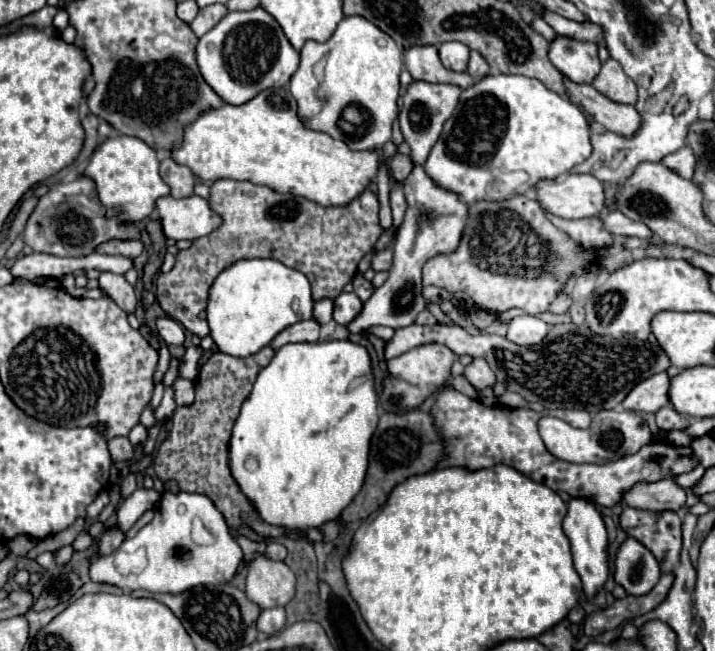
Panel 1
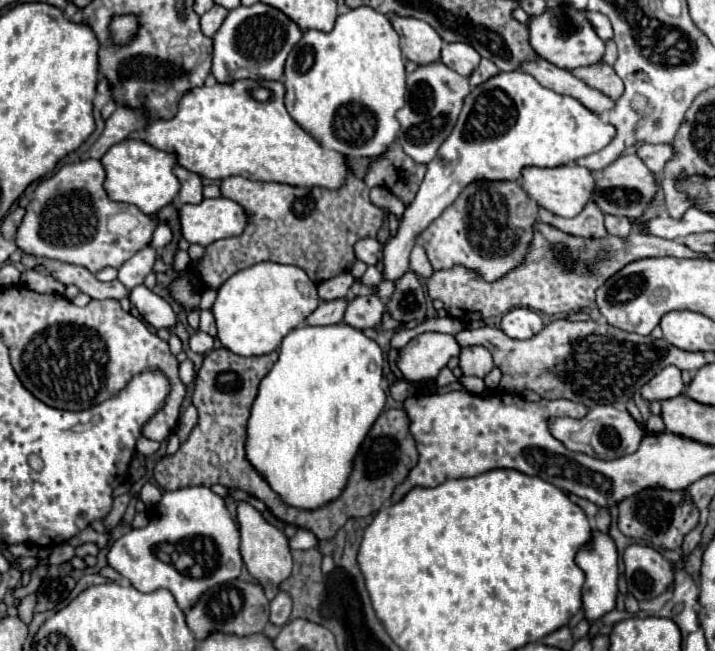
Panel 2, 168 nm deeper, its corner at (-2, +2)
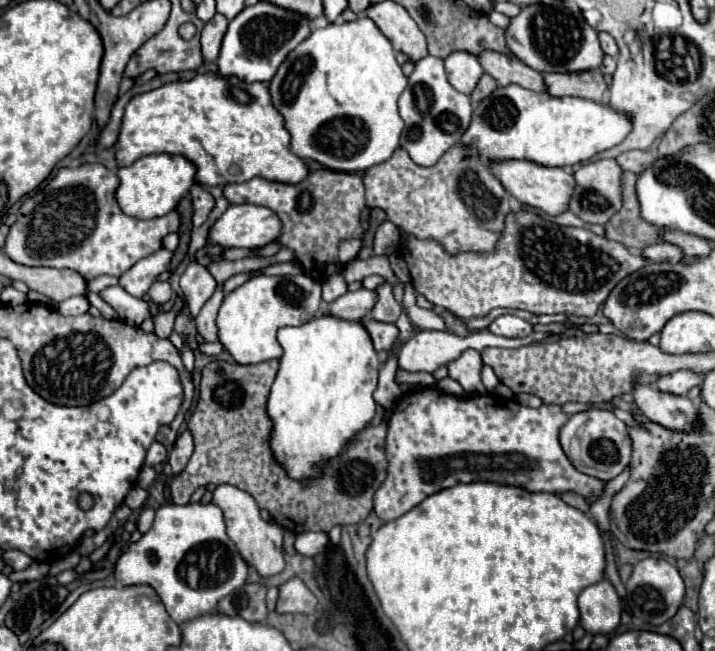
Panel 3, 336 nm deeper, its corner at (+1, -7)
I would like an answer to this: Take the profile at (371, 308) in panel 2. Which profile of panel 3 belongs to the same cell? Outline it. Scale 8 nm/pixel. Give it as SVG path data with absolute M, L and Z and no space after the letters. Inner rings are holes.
M362 318L360 320L364 324L364 328L368 330L372 342L374 342L374 350L380 352L380 350L390 350L396 336L398 336L398 328L394 324L388 324L388 322L376 322L372 318Z

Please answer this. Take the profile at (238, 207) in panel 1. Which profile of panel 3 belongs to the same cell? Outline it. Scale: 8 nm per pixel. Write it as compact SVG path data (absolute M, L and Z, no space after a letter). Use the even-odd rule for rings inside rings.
M314 170L300 184L270 182L264 178L252 178L242 184L226 184L224 198L230 204L256 204L274 210L282 222L282 234L278 242L294 252L294 262L304 268L304 274L314 280L328 280L342 270L338 260L338 246L348 238L364 238L360 214L366 208L364 184L358 174Z

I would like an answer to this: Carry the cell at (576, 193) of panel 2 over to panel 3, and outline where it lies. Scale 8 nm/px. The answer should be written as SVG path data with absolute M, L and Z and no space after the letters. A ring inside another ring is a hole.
M506 160L506 162L494 162L490 164L494 176L502 182L502 186L512 194L518 202L524 206L540 208L548 216L558 216L568 210L568 198L572 196L572 186L576 180L572 178L572 172L566 168L548 168L540 166L528 160Z

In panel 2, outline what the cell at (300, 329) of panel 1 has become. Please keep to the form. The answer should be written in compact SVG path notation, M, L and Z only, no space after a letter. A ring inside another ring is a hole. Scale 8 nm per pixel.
M349 297L345 299L333 299L333 301L321 301L319 307L307 317L307 325L335 325L343 321L345 309L347 309Z

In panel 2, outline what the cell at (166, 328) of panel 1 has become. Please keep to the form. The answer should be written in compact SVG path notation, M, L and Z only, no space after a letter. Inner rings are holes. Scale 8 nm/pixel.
M137 285L137 287L129 289L127 297L129 297L131 305L137 307L141 317L147 319L147 323L153 325L155 329L175 327L177 315L171 309L171 305L165 299L161 299L157 293L153 293L151 289L147 289L145 285Z

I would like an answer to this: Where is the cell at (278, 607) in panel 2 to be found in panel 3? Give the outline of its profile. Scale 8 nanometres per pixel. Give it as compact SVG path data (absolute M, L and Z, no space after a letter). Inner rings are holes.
M292 578L292 580L288 580L286 584L280 586L276 612L278 614L286 614L286 612L304 614L304 610L312 610L314 608L312 600L314 600L312 592L298 578Z

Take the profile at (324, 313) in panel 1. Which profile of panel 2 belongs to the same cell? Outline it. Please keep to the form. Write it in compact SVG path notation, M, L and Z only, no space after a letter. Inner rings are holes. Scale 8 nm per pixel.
M349 271L339 273L337 277L331 277L323 283L319 283L319 299L331 301L331 299L343 299L349 293L349 287L353 285L353 275Z

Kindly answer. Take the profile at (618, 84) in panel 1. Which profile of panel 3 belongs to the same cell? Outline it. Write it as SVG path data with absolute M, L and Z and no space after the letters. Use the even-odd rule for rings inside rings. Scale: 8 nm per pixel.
M600 70L572 72L572 74L544 74L548 84L548 94L552 96L578 96L594 102L602 102L606 92L606 82Z

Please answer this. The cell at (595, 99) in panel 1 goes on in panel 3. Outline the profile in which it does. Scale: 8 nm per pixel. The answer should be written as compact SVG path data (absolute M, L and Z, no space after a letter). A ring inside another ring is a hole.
M482 52L478 56L478 60L480 60L484 72L488 72L498 82L498 86L520 84L522 88L528 88L534 92L546 92L544 76L520 60L512 60L504 54L496 54L496 52Z

